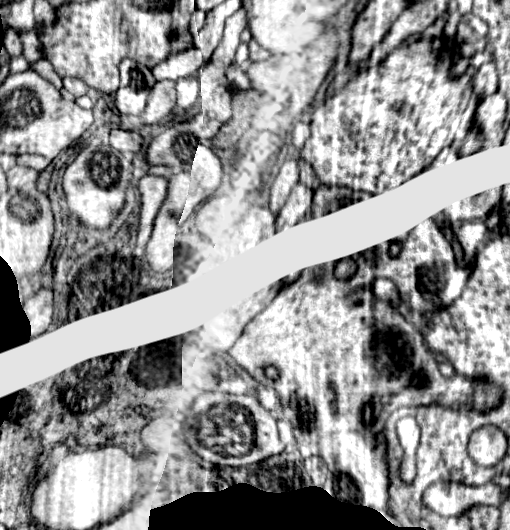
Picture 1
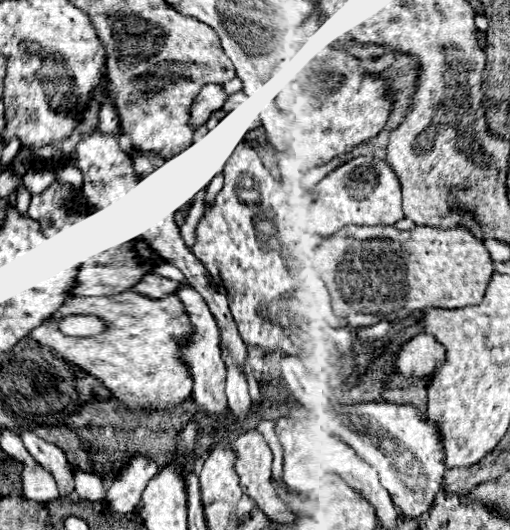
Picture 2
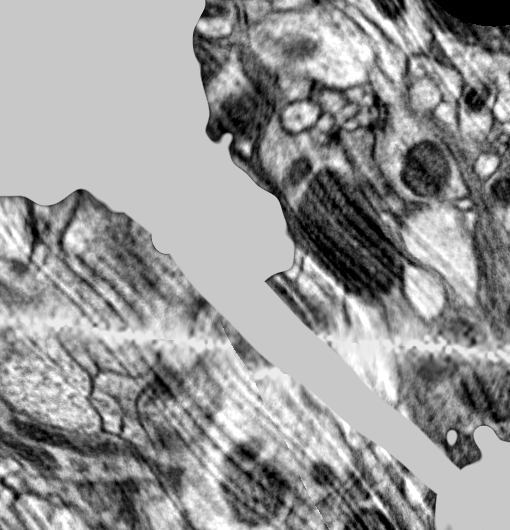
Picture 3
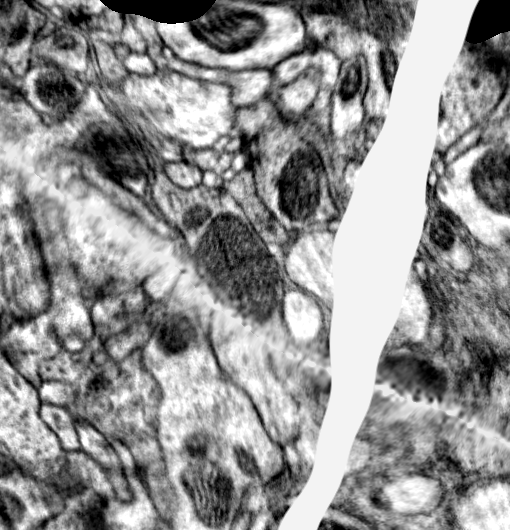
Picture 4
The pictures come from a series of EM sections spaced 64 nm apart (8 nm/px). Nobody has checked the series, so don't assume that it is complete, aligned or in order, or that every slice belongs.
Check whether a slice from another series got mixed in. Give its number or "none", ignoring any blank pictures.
2

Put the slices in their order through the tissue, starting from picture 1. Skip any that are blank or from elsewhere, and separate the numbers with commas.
1, 3, 4

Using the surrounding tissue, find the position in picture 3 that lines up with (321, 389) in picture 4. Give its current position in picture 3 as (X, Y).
(426, 369)

